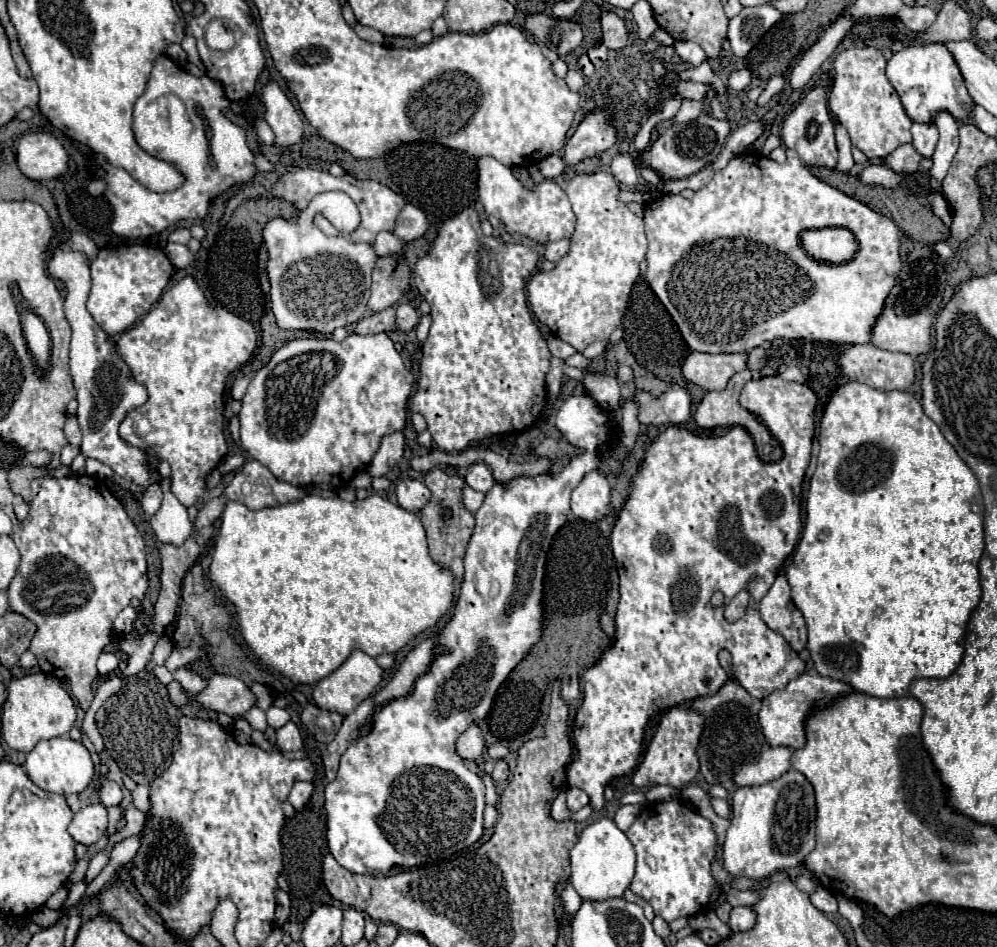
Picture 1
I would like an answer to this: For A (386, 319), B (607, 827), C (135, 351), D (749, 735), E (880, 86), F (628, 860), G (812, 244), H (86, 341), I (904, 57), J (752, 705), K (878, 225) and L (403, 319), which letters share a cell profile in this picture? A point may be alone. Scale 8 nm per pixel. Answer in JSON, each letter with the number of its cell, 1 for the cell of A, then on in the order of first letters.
{"A":1,"B":2,"C":3,"D":4,"E":5,"F":2,"G":6,"H":7,"I":8,"J":4,"K":9,"L":10}

